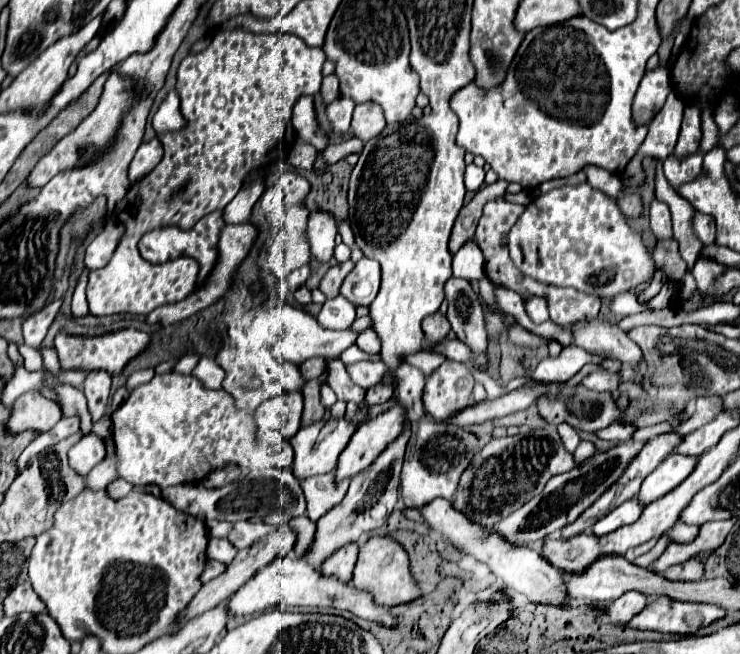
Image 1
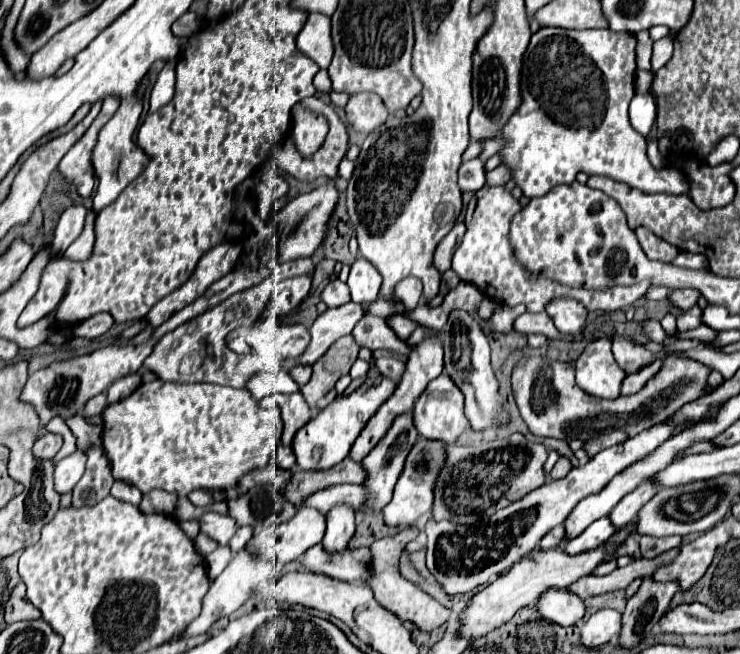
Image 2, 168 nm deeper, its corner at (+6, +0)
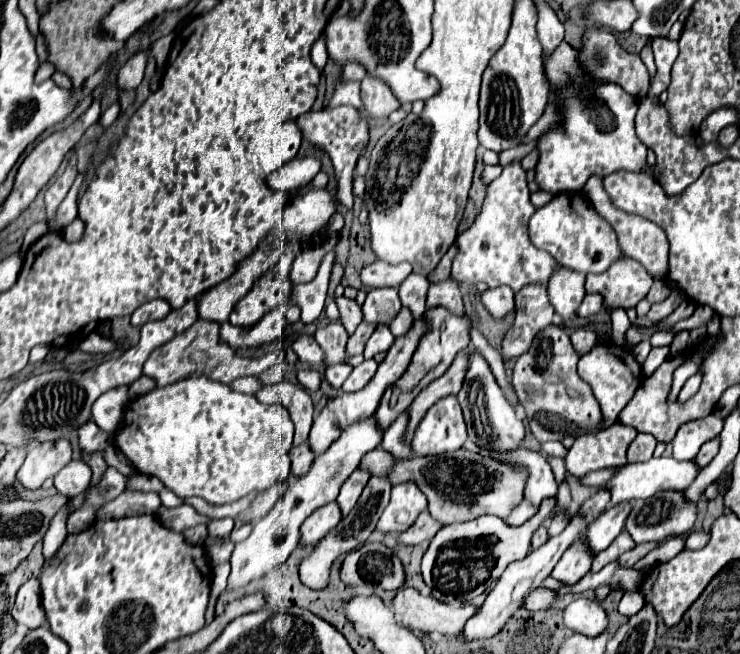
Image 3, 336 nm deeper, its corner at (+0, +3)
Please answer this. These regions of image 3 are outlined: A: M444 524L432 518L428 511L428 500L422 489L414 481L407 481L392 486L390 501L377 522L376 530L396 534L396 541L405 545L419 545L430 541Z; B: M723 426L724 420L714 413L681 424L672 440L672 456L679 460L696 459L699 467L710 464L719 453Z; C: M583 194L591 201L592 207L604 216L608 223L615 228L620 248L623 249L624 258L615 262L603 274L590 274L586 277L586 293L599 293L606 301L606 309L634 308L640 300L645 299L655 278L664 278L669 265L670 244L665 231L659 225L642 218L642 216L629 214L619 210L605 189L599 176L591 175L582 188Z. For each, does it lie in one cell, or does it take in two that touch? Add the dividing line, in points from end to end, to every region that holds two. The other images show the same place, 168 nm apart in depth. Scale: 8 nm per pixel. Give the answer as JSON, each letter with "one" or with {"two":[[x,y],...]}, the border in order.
{"A":{"two":[[427,510],[425,509],[408,528],[396,534]]},"B":{"two":[[719,435],[707,439],[700,446],[695,456],[696,458]]},"C":{"two":[[624,257],[628,256],[638,261],[655,277]]}}

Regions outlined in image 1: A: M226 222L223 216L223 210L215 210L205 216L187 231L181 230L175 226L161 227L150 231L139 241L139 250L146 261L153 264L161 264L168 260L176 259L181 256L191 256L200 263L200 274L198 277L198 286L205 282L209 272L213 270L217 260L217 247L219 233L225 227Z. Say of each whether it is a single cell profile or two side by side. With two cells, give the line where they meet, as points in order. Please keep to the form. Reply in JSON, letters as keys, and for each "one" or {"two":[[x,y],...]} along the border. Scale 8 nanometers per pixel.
{"A":"one"}

